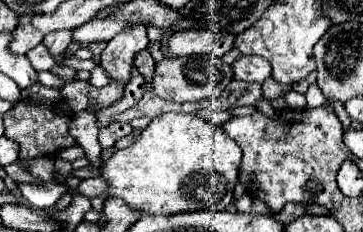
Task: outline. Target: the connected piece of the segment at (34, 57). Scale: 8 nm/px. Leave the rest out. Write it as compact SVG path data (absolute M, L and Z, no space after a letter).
M42 43L36 49L32 49L30 53L26 53L26 57L30 59L30 63L32 63L32 67L36 71L52 71L52 69L56 69L60 65L68 65L66 59L64 61L56 61Z

